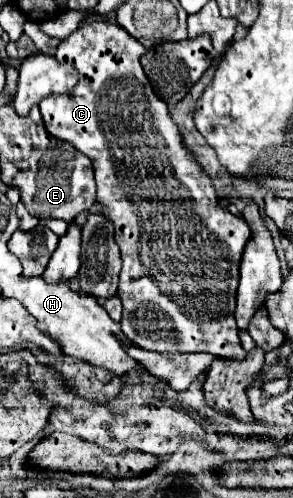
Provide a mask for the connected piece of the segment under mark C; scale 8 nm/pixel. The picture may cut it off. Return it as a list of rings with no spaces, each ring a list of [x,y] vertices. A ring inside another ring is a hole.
[[[93,20],[93,22],[85,22],[81,24],[69,38],[65,38],[57,52],[55,58],[61,64],[71,64],[77,72],[79,72],[79,82],[77,86],[63,96],[49,96],[41,102],[41,114],[43,114],[43,122],[45,128],[49,130],[49,134],[53,134],[55,138],[67,140],[71,142],[79,152],[83,152],[85,156],[91,158],[93,162],[93,170],[95,170],[95,180],[97,180],[97,202],[101,202],[105,206],[103,214],[105,218],[109,218],[115,224],[115,242],[121,248],[121,258],[123,258],[123,268],[121,268],[121,280],[119,280],[119,296],[123,302],[123,320],[121,320],[121,330],[123,334],[137,346],[141,348],[149,348],[149,350],[157,350],[157,352],[209,352],[213,356],[223,356],[223,358],[233,358],[233,360],[243,360],[245,358],[245,350],[239,342],[237,336],[237,324],[235,324],[235,292],[237,292],[237,282],[239,282],[239,262],[241,262],[241,252],[245,242],[249,240],[251,232],[249,226],[239,218],[229,214],[229,210],[225,208],[217,208],[217,194],[213,190],[213,184],[207,176],[207,172],[201,168],[201,164],[193,158],[191,152],[185,150],[179,130],[175,126],[175,122],[169,116],[167,104],[163,100],[159,100],[139,64],[139,58],[145,54],[145,46],[139,44],[133,36],[127,36],[127,32],[123,32],[123,28],[119,28],[119,24],[115,22],[107,22],[107,20]],[[141,198],[151,198],[151,200],[191,200],[191,204],[135,204]]]

